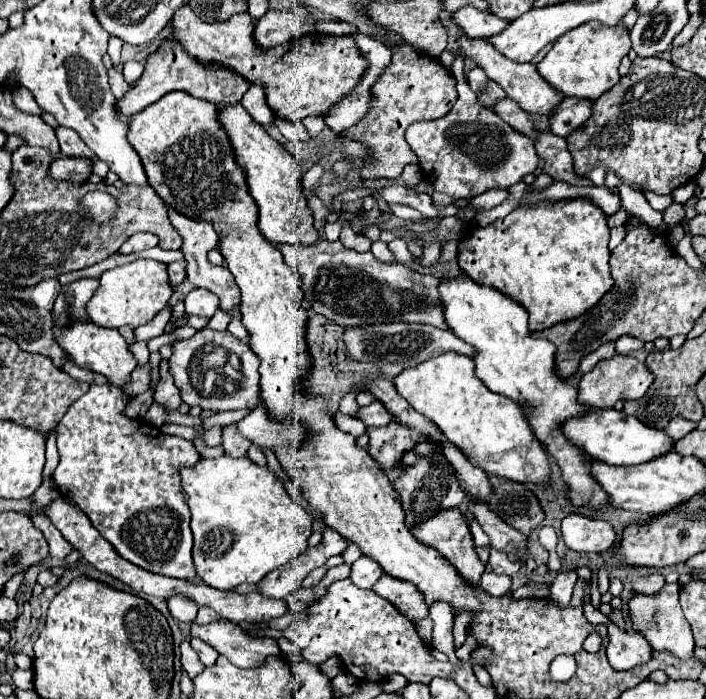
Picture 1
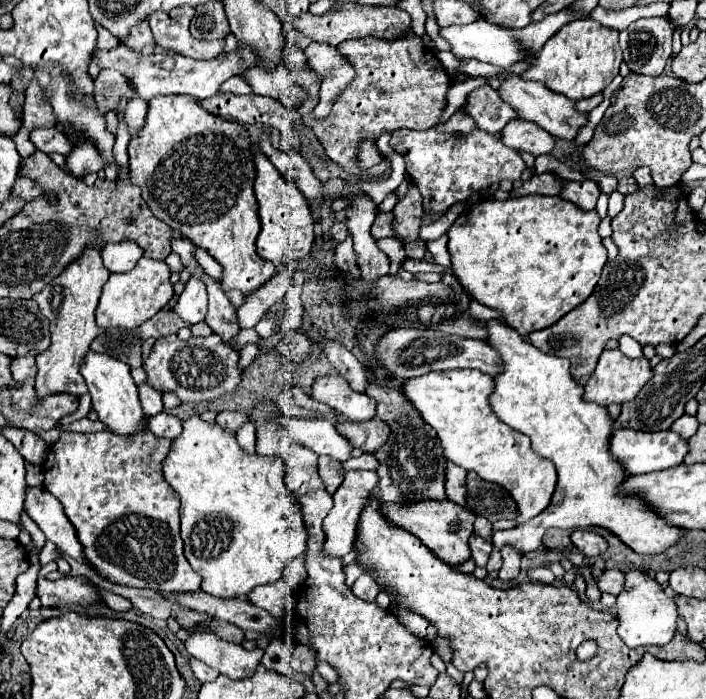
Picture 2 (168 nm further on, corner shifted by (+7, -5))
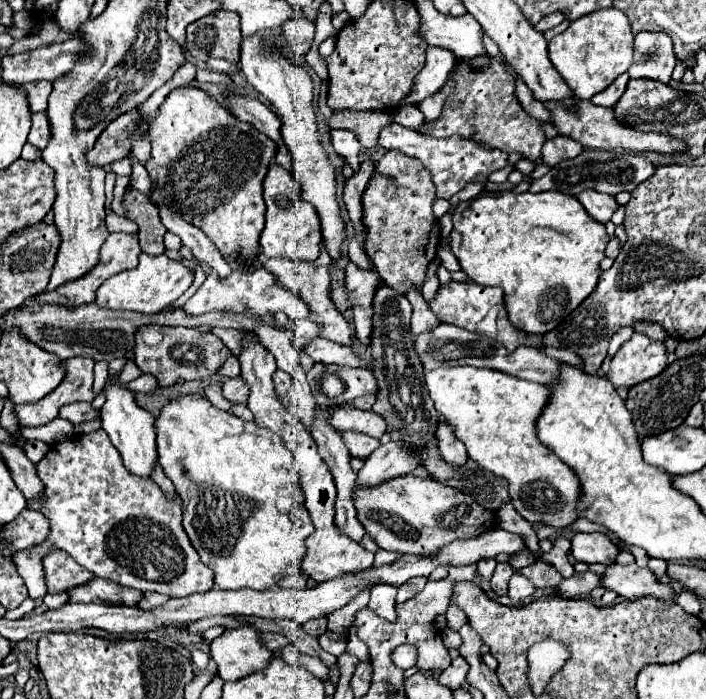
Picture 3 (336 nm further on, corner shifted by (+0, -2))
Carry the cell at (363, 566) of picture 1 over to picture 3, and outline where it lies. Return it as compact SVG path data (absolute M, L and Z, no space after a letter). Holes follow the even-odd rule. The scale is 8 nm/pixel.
M378 583L374 585L372 593L370 593L370 603L368 607L388 619L388 621L394 621L396 619L396 611L394 611L394 601L396 601L396 589L392 585L384 585L384 583Z

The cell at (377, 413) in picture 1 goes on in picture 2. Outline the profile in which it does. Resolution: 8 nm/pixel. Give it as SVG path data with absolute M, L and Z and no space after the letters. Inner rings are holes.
M321 376L317 378L309 392L309 398L339 410L339 414L353 422L365 422L375 418L375 400L363 392L355 392L343 376Z

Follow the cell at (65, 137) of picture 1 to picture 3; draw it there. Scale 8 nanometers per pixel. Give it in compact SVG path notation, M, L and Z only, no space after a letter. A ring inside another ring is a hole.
M34 113L32 115L32 129L30 129L30 135L28 135L28 141L38 147L38 149L44 149L50 141L52 133L50 133L50 123L48 123L48 117L44 113Z

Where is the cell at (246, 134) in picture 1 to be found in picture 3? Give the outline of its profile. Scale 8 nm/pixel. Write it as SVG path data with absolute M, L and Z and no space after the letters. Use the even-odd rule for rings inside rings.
M270 165L264 179L264 201L266 201L266 227L260 237L260 251L264 257L286 257L300 261L316 261L320 255L322 227L314 207L302 199L298 179L284 167Z

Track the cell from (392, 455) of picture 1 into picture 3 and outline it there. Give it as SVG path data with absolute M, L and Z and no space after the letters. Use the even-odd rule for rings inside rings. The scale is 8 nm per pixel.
M350 405L336 407L332 411L330 423L336 431L358 431L374 439L380 439L386 433L386 421L378 413L362 411Z

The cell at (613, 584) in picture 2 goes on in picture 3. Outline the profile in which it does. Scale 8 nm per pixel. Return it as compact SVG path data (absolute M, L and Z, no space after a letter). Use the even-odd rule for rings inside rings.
M586 571L586 573L574 573L570 579L564 579L558 589L562 591L562 597L570 599L588 595L594 587L602 587L602 577L592 571Z

